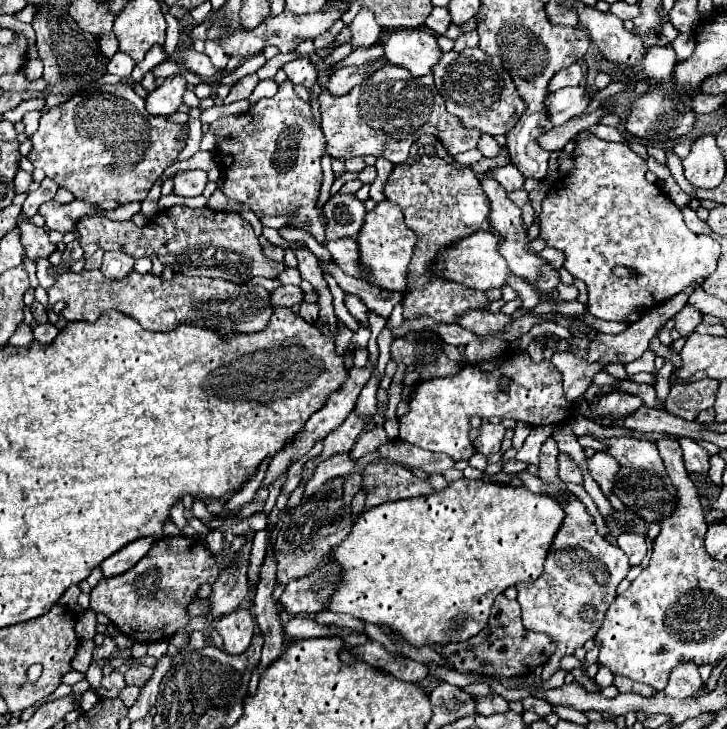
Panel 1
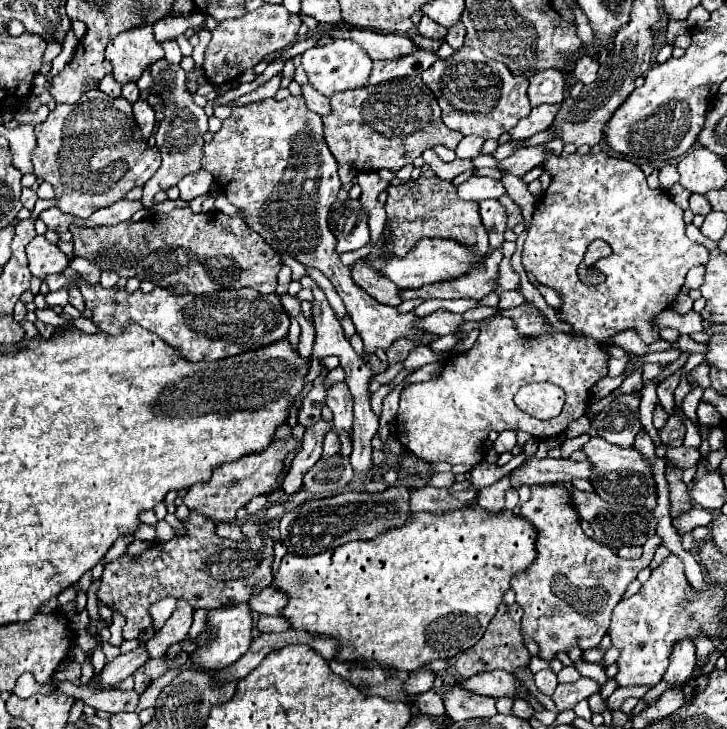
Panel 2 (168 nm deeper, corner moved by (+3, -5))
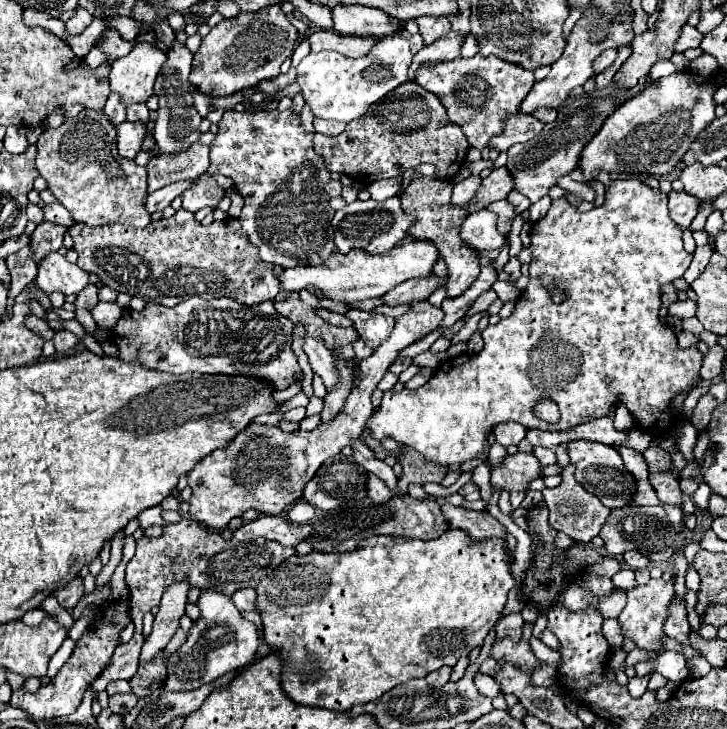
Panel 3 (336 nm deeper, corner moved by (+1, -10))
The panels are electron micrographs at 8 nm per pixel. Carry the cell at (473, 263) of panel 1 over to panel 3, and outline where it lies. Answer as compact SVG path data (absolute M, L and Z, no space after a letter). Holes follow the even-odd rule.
M406 241L382 255L370 255L368 251L348 251L342 255L334 249L330 259L320 265L296 265L278 273L280 291L304 291L308 287L318 289L326 299L332 301L364 301L386 295L398 283L404 283L414 277L426 277L432 273L432 265L438 259L438 249L430 241Z

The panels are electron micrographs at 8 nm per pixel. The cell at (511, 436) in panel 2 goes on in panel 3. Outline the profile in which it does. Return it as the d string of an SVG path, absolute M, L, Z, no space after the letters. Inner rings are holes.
M506 421L506 423L502 423L502 425L498 425L498 427L494 427L494 437L496 437L496 441L500 443L500 445L504 445L504 447L508 447L508 445L518 445L524 437L526 437L526 427L522 427L520 423L514 423L514 421Z

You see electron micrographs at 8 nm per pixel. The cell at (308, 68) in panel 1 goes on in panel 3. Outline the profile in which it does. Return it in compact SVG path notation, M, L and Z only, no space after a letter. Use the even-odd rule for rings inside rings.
M316 119L316 121L314 121L316 133L330 135L330 137L340 135L340 133L344 131L344 127L346 127L346 123L338 123L338 121L324 121L324 119Z

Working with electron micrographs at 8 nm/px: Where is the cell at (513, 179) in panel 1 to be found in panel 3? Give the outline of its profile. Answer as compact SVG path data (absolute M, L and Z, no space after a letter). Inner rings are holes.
M470 175L468 179L454 183L452 203L454 203L454 205L460 205L460 207L466 207L466 205L470 203L470 199L474 197L476 189L480 187L480 181L482 181L480 175Z

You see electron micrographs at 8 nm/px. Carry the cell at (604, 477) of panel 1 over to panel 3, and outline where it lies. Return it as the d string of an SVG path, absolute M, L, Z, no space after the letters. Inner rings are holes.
M532 453L506 455L502 463L490 465L490 483L506 491L526 491L528 483L538 479L542 465Z

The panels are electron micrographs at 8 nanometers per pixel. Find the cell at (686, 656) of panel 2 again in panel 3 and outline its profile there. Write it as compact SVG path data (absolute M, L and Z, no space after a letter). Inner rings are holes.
M674 597L670 601L670 611L664 623L664 633L668 637L678 639L682 645L688 645L688 633L690 633L690 623L686 619L686 603L680 597Z

